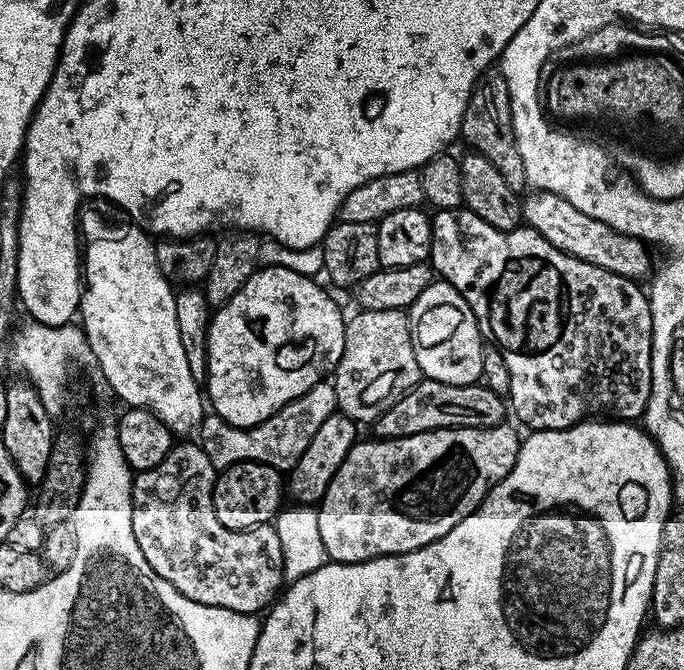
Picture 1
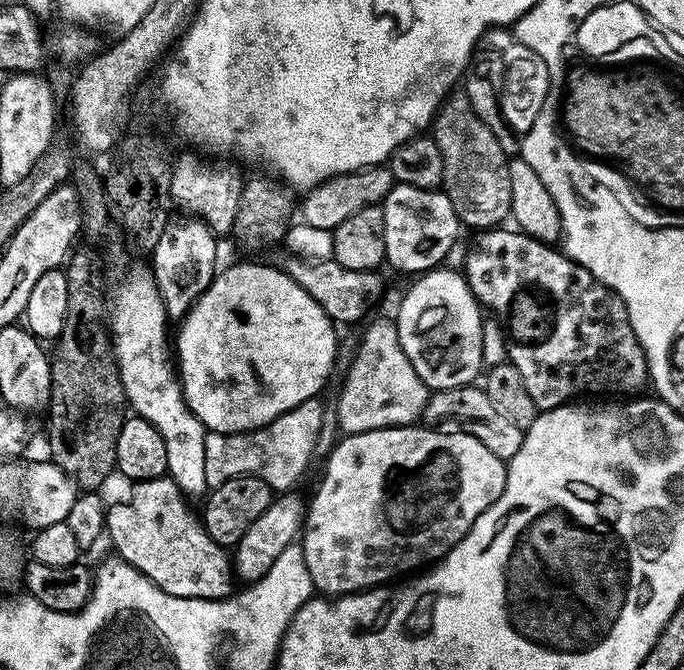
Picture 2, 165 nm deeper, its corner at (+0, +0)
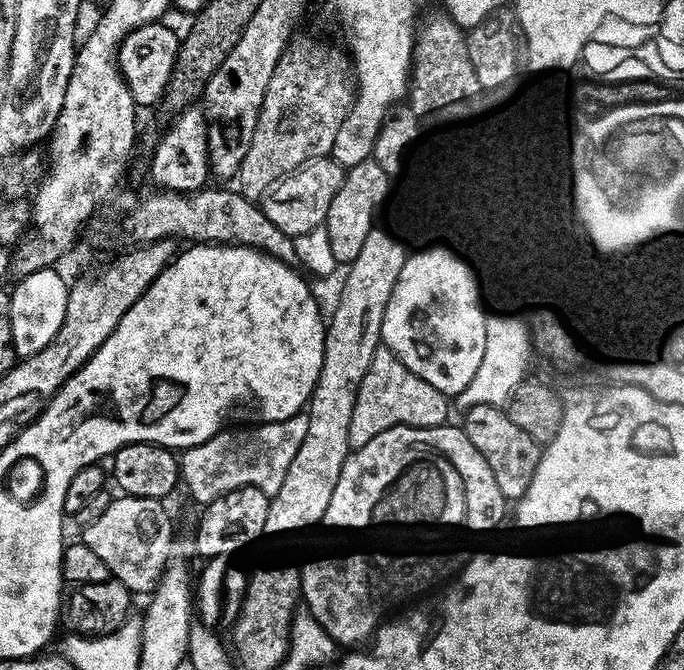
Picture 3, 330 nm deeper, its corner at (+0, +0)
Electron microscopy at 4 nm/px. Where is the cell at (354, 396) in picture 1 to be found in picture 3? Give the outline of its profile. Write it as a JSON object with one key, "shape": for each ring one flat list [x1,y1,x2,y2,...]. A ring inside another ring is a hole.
{"shape":[[381,346,374,350,374,362,370,362,370,370,366,378,362,378,362,386,358,386,354,414,350,417,348,447,355,450,366,446,366,442,378,438,382,430,403,424,408,428,436,428,449,419,448,404,449,397,434,390,430,382,418,378,390,349]]}

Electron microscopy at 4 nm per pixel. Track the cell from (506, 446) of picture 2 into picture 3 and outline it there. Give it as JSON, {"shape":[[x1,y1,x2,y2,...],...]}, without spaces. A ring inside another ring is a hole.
{"shape":[[478,404,463,413,462,427,464,433,474,442,474,446,486,458,486,466,494,470,494,482,498,482,498,490,502,490,505,501,515,502,523,498,530,482,534,478,534,470,538,470,541,445,521,430,514,422,510,422,507,411,495,404]]}

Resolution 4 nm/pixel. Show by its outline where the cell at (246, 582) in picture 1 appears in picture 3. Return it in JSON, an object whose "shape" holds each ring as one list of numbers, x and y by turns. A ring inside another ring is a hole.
{"shape":[[120,494,95,522,83,525,82,542,90,546,90,550,106,562,109,573,134,594,155,592,165,566,173,559,172,520,164,506,159,500]]}

